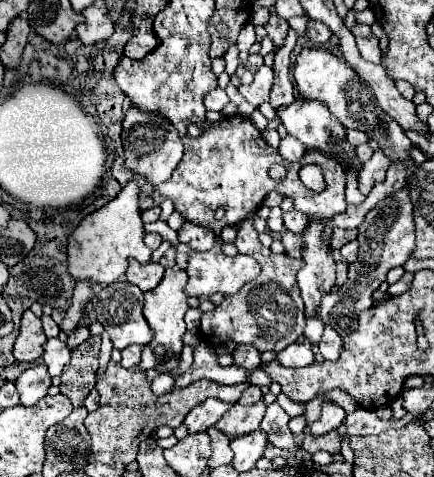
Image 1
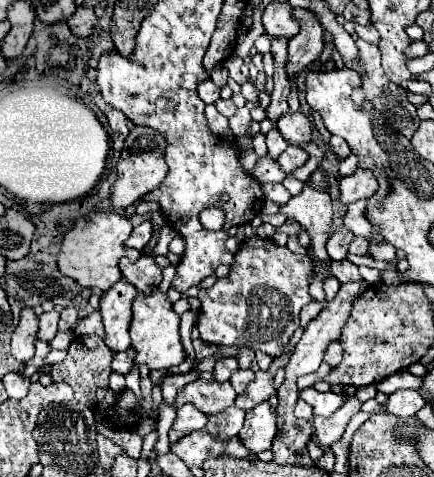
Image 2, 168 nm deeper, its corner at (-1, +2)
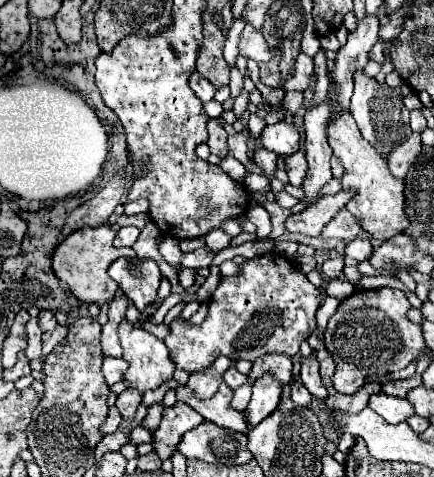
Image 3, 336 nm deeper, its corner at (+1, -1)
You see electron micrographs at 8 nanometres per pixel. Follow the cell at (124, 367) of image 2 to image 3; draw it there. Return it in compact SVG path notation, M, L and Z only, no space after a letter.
M104 357L104 365L102 365L102 373L104 373L104 379L108 385L114 385L118 381L124 379L124 373L128 369L128 363L120 357Z

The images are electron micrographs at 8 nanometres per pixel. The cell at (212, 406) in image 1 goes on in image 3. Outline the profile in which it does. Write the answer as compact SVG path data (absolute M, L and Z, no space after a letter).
M178 401L174 407L166 407L162 421L152 435L152 447L160 455L160 459L168 459L176 451L182 435L192 427L198 427L202 421L204 417L186 403Z

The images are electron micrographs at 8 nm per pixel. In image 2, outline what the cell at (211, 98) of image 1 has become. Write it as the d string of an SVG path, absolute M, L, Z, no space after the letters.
M204 80L202 84L198 84L198 96L204 104L214 104L220 98L220 88L212 80Z

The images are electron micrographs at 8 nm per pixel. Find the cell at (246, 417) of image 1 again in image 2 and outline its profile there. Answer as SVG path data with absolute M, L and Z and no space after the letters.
M252 360L250 370L254 372L254 380L246 386L246 392L236 398L236 406L244 410L252 410L256 404L268 400L274 392L274 376L268 370L260 370L256 360Z

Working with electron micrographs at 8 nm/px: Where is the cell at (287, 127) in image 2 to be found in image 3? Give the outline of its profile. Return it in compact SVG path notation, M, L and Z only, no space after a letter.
M280 121L276 125L266 125L262 131L262 145L276 155L292 155L298 151L300 133L294 123Z

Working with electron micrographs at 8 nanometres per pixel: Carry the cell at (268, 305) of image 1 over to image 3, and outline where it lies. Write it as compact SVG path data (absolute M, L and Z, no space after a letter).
M270 251L246 259L238 275L222 277L208 303L206 319L196 327L188 327L182 319L174 319L164 343L176 367L188 373L208 367L220 355L232 361L256 361L268 353L286 353L292 357L298 353L300 343L314 331L316 311L322 299L322 293L308 281L306 273L284 255Z

